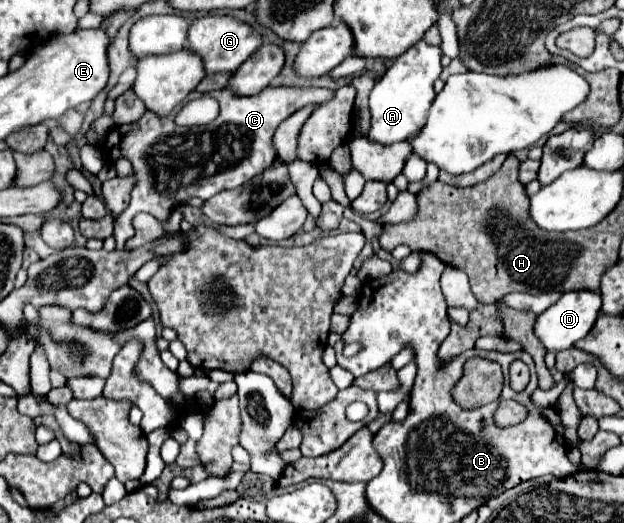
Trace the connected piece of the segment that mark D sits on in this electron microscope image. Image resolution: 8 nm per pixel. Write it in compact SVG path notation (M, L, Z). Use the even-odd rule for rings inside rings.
M570 291L564 293L552 307L548 307L544 313L538 315L536 325L534 325L534 333L540 339L540 343L546 347L546 351L566 351L570 347L574 347L576 341L580 341L582 337L588 335L588 331L592 329L598 311L602 305L602 297L600 293L594 291Z

